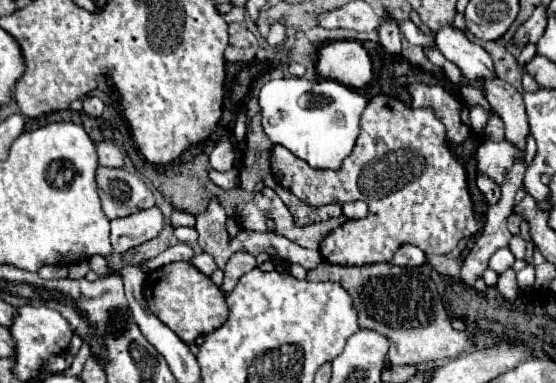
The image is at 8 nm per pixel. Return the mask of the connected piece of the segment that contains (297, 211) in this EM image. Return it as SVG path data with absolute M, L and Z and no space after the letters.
M277 186L275 192L279 194L279 198L285 202L289 212L293 214L293 220L295 220L297 226L309 226L309 224L315 224L315 222L343 214L341 204L327 204L327 206L321 206L321 208L309 208L307 204L303 204L299 198L295 198L289 190L285 190L281 186Z

